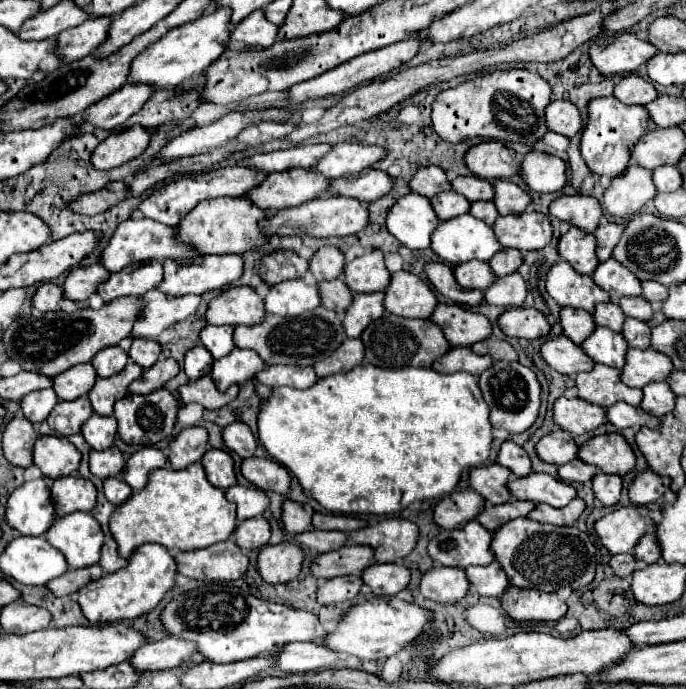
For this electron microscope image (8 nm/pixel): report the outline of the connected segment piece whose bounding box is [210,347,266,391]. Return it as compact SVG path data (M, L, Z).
M234 349L232 355L226 355L224 359L214 361L212 367L212 379L220 391L228 389L232 383L244 383L248 379L254 379L258 371L262 371L266 363L260 359L256 351L250 349Z

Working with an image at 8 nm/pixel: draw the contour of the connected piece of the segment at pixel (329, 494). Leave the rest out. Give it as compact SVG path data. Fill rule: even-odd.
M358 365L348 373L336 373L320 379L310 389L292 389L292 387L280 387L274 389L274 395L262 403L260 415L258 415L258 437L266 451L282 463L288 471L292 471L302 489L308 491L326 511L344 515L390 515L390 513L364 513L364 511L402 511L414 501L426 501L426 499L440 499L454 491L454 487L460 483L460 477L470 467L482 467L488 461L490 445L492 445L492 425L490 425L490 409L482 399L482 391L478 387L478 379L470 373L452 373L444 375L434 369L380 369L374 365Z

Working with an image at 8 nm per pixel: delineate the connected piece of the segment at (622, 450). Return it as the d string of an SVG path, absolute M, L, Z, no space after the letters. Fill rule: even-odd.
M606 433L592 437L580 447L578 459L596 465L604 473L618 473L618 475L630 473L636 465L636 455L620 433Z

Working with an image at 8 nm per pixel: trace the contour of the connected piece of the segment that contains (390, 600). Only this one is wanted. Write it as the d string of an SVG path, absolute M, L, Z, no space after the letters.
M376 597L348 609L346 615L338 621L336 629L326 637L326 643L336 653L350 653L360 659L384 661L390 655L396 655L398 651L402 651L406 645L410 645L426 629L430 629L432 619L434 619L432 611L416 603L408 603L398 597Z

